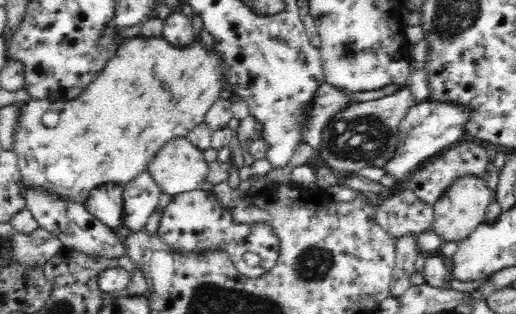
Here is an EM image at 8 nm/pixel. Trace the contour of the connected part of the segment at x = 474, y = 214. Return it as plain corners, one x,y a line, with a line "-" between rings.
464,176
461,180
454,182
444,196
432,205
434,221
431,229
447,242
465,240
484,222
488,205
494,200
494,193
486,186
486,180
475,179
474,176

